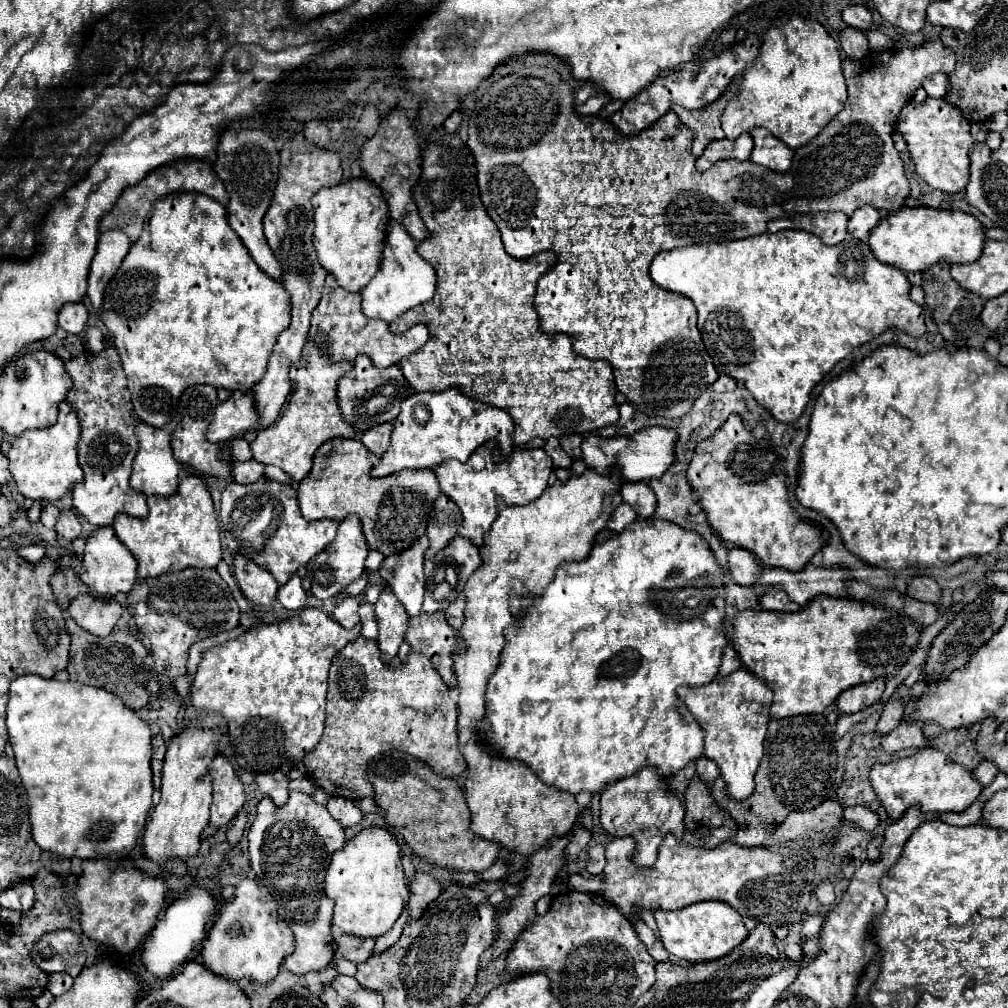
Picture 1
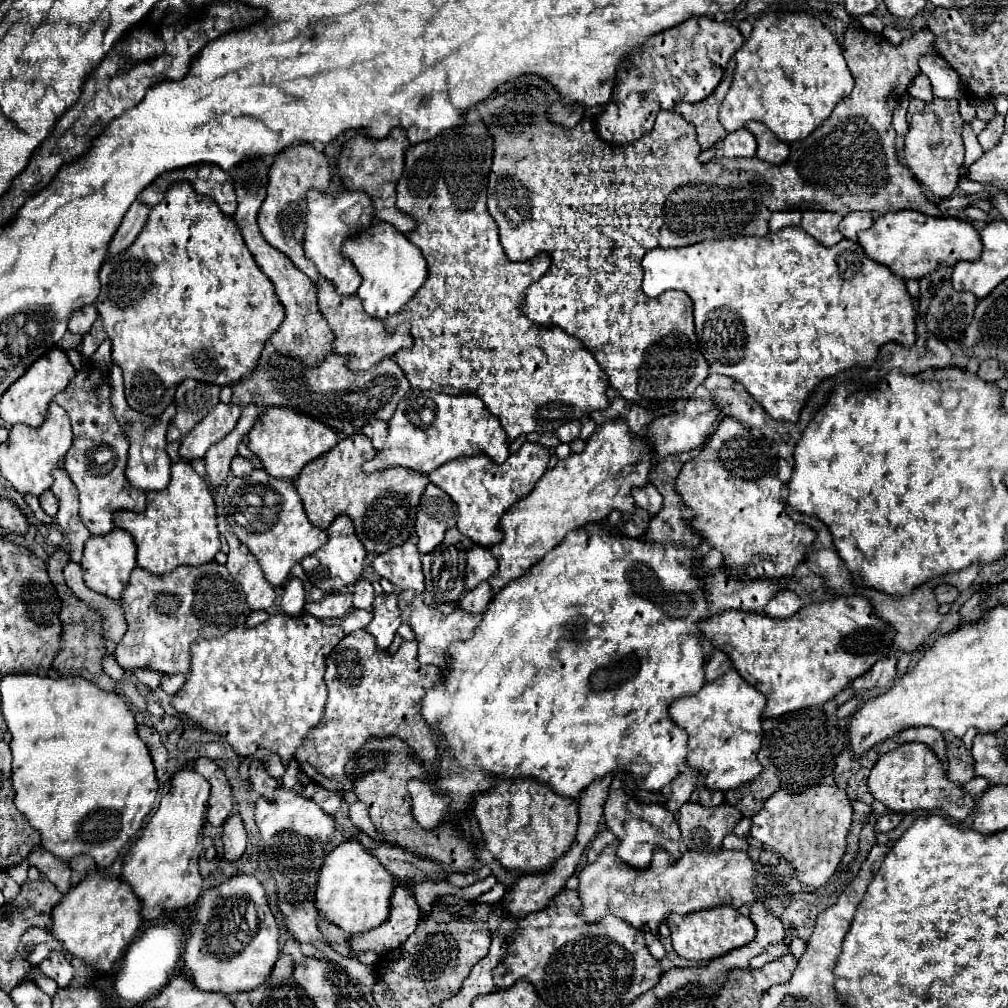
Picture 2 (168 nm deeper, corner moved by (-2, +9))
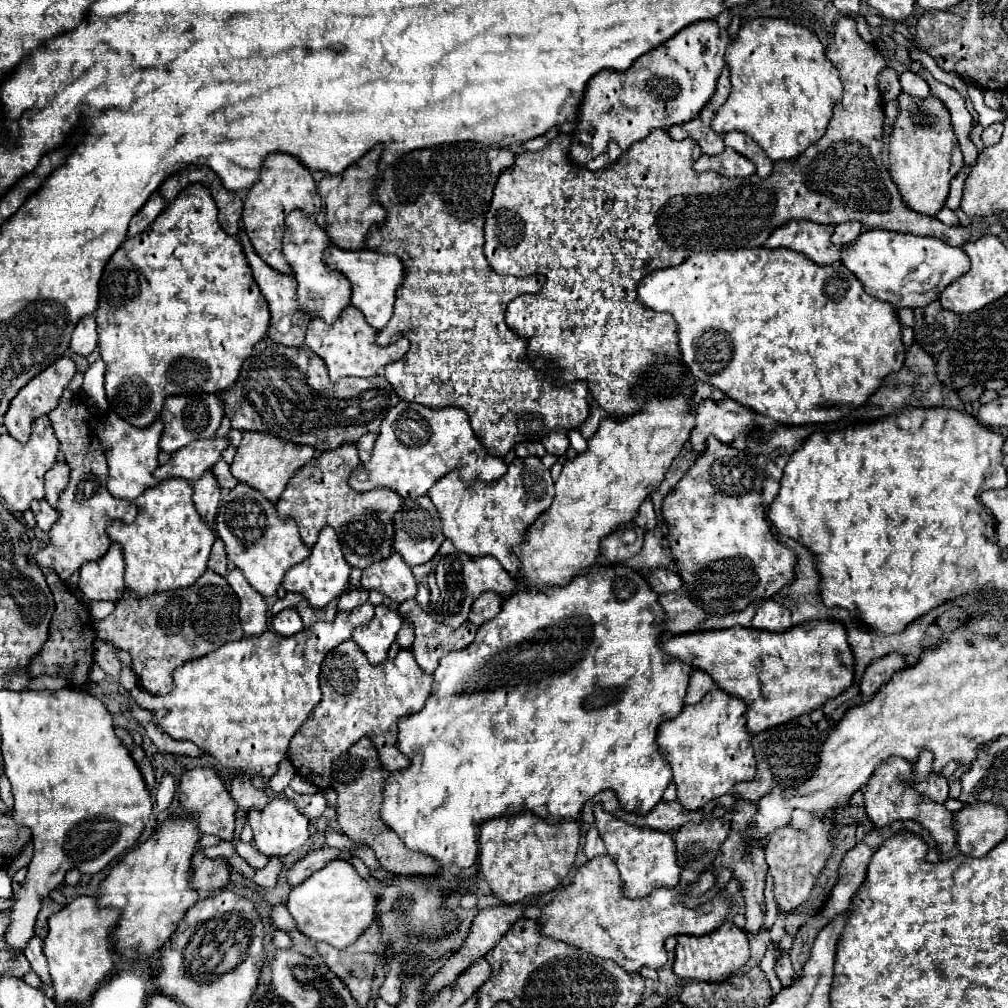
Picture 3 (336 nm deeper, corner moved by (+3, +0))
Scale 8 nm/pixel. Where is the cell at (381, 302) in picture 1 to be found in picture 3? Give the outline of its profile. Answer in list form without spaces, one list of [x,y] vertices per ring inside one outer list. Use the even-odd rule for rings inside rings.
[[[329,246],[323,258],[325,258],[325,264],[329,264],[329,268],[339,270],[349,278],[349,282],[353,284],[351,304],[363,312],[367,324],[373,326],[375,330],[385,328],[385,324],[393,316],[395,294],[405,278],[403,262],[397,256],[387,256],[373,250],[343,250],[339,246]]]

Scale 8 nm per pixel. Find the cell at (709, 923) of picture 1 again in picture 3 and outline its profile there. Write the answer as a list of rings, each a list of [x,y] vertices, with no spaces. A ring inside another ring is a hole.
[[[723,922],[719,928],[715,928],[705,936],[677,936],[673,972],[681,980],[721,982],[733,970],[743,966],[747,960],[749,960],[749,942],[745,932],[737,928],[733,922]]]

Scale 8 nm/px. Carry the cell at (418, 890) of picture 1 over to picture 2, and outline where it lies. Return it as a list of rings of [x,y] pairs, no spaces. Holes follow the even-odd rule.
[[[396,887],[390,899],[388,919],[372,931],[346,937],[346,943],[350,945],[354,957],[364,951],[374,951],[382,955],[406,943],[406,939],[416,931],[418,919],[420,919],[420,911],[412,891],[408,887]]]

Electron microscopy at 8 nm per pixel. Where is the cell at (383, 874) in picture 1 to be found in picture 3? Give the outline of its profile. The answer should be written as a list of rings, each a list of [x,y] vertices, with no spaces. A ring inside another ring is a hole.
[[[333,860],[291,890],[287,910],[295,918],[299,930],[315,942],[347,948],[353,940],[357,940],[357,936],[361,936],[361,932],[365,932],[365,928],[371,926],[375,918],[375,904],[377,894],[357,874],[355,866],[347,860]]]

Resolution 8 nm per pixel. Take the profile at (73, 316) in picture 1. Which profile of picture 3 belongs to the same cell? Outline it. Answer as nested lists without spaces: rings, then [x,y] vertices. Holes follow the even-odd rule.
[[[85,316],[77,322],[73,336],[71,336],[71,344],[69,348],[77,354],[91,354],[97,346],[97,330],[95,330],[95,318],[93,316]]]

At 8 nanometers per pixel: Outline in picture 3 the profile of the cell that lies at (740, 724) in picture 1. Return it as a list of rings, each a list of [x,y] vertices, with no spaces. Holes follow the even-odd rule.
[[[713,688],[695,706],[685,706],[679,716],[665,720],[657,734],[657,744],[673,768],[677,798],[687,810],[699,810],[711,800],[731,792],[739,782],[753,780],[755,758],[751,734],[747,732],[747,704]]]

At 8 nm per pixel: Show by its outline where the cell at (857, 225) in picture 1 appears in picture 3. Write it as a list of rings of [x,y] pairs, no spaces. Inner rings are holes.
[[[843,222],[843,224],[837,224],[835,226],[835,232],[831,236],[831,242],[835,246],[843,246],[843,244],[853,242],[859,234],[861,234],[861,224],[859,222]]]

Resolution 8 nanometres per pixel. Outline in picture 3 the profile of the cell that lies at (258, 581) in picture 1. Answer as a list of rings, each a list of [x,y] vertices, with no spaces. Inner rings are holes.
[[[233,568],[227,572],[225,580],[239,596],[241,608],[239,608],[239,620],[243,626],[245,636],[259,636],[267,630],[267,604],[263,596],[247,584],[243,572],[239,568]]]

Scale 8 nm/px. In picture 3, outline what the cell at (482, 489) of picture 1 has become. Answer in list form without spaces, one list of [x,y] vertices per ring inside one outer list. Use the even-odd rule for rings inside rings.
[[[535,456],[515,458],[507,474],[495,482],[473,482],[465,484],[459,472],[453,470],[433,484],[429,498],[437,506],[443,534],[455,544],[457,550],[471,558],[495,556],[499,564],[515,576],[519,570],[519,558],[511,552],[515,544],[523,540],[525,530],[535,522],[535,518],[545,512],[553,498],[553,480],[543,462]]]

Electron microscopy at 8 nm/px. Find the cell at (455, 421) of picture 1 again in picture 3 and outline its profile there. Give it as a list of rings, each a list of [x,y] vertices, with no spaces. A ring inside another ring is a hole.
[[[399,402],[389,410],[381,424],[371,460],[353,470],[349,484],[357,492],[391,488],[403,498],[419,498],[425,496],[429,488],[453,468],[459,468],[461,480],[465,482],[491,482],[499,480],[507,472],[503,458],[489,456],[489,452],[485,452],[469,424],[469,414],[463,408],[449,406],[433,410],[413,402]]]

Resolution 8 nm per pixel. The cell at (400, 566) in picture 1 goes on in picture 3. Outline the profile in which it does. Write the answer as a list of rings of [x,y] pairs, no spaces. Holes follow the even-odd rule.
[[[393,552],[389,558],[371,564],[363,570],[361,586],[367,590],[377,590],[389,596],[395,604],[401,604],[417,594],[417,582],[411,568]]]

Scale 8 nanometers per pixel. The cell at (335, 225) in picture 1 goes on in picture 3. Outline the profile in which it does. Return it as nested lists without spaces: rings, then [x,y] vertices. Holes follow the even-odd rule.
[[[295,210],[293,214],[287,216],[285,220],[285,236],[283,236],[283,252],[287,262],[293,268],[295,280],[299,284],[297,288],[297,300],[299,306],[309,312],[311,316],[323,318],[327,324],[335,322],[343,308],[351,304],[351,284],[347,276],[341,276],[341,272],[333,272],[325,262],[323,262],[323,252],[325,248],[331,246],[329,234],[317,226],[315,220],[311,220],[305,212]]]

